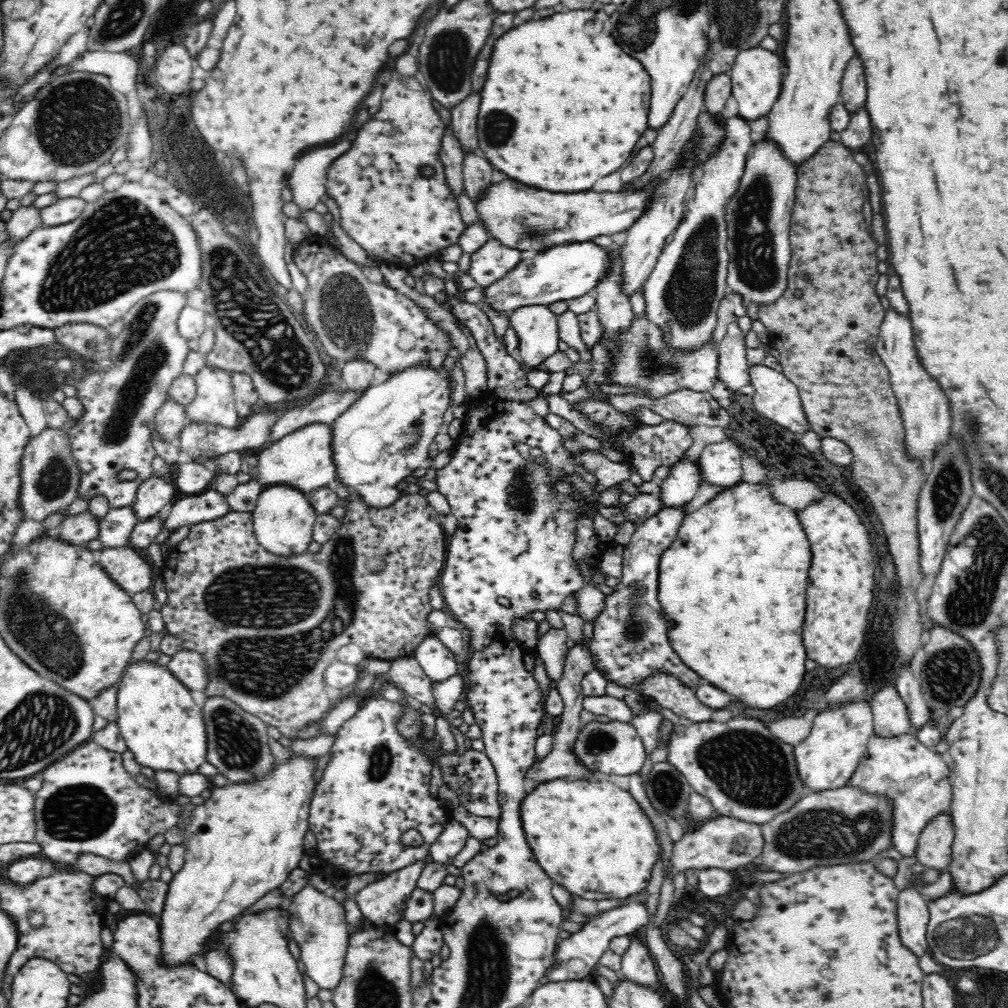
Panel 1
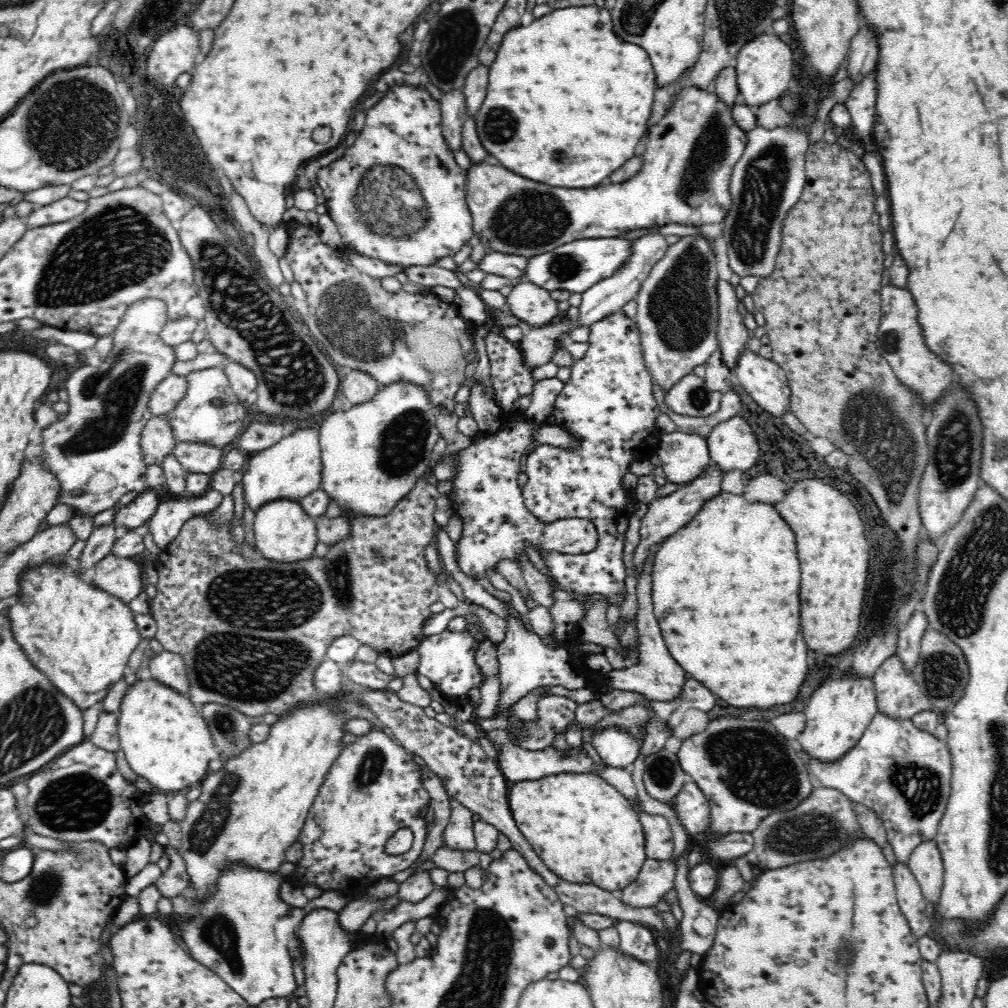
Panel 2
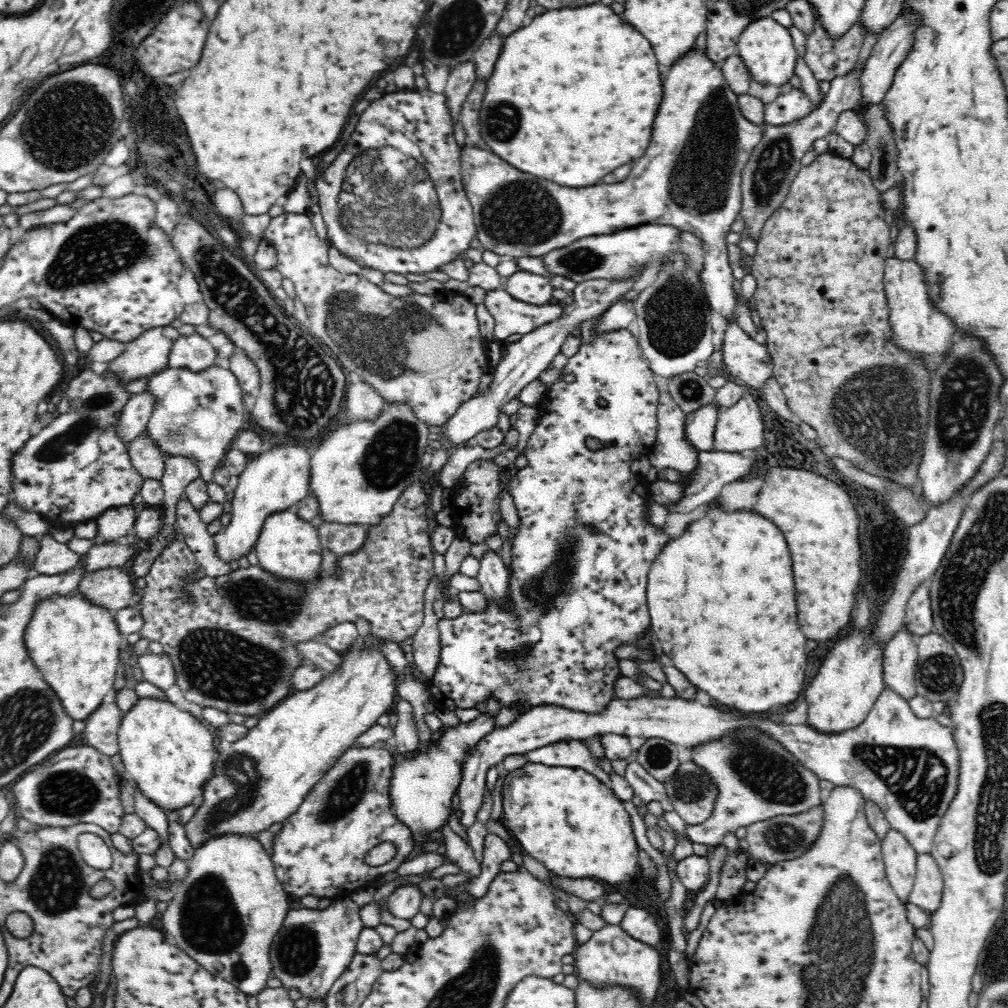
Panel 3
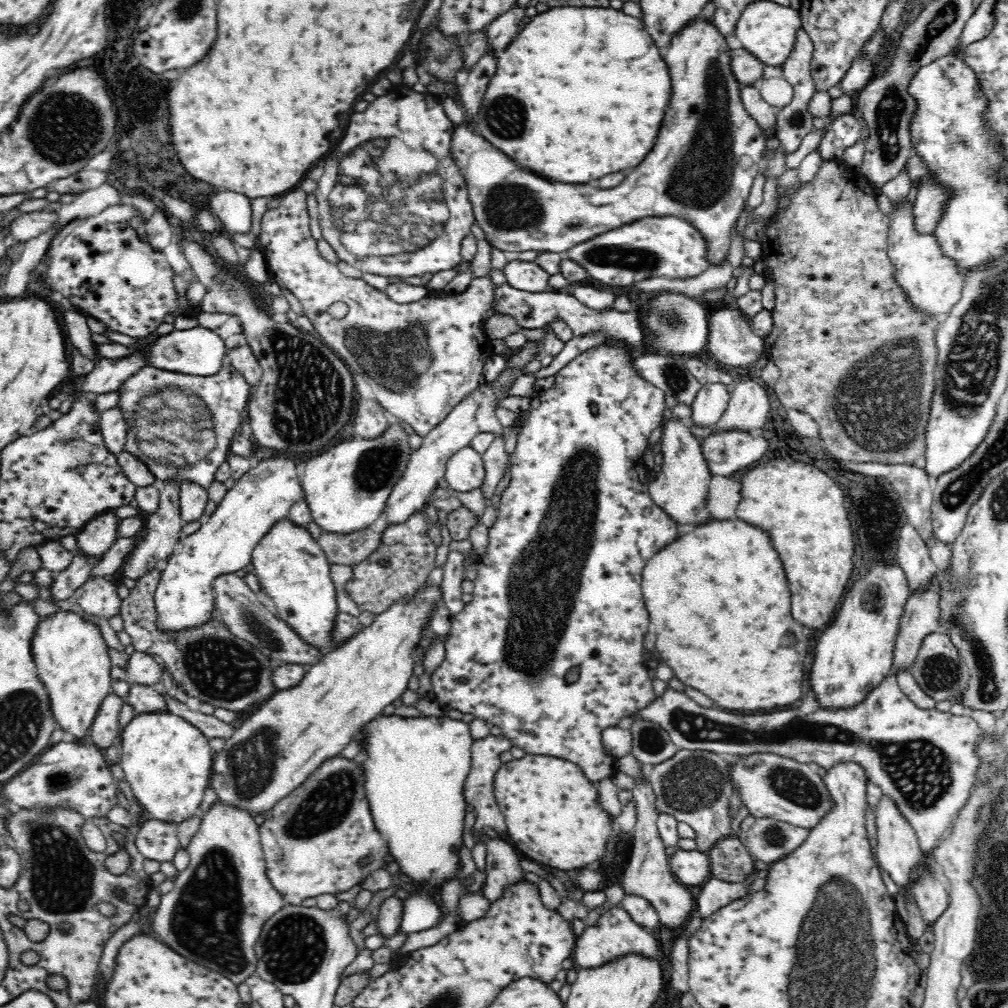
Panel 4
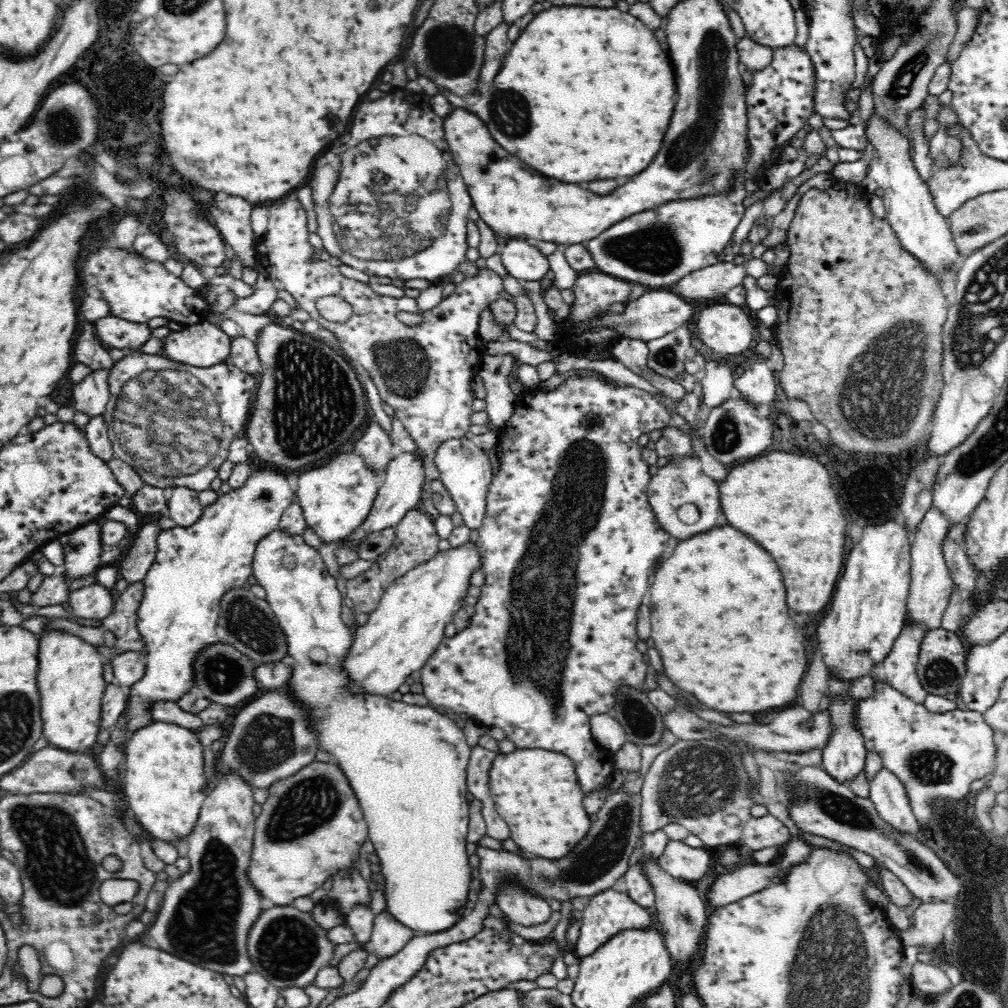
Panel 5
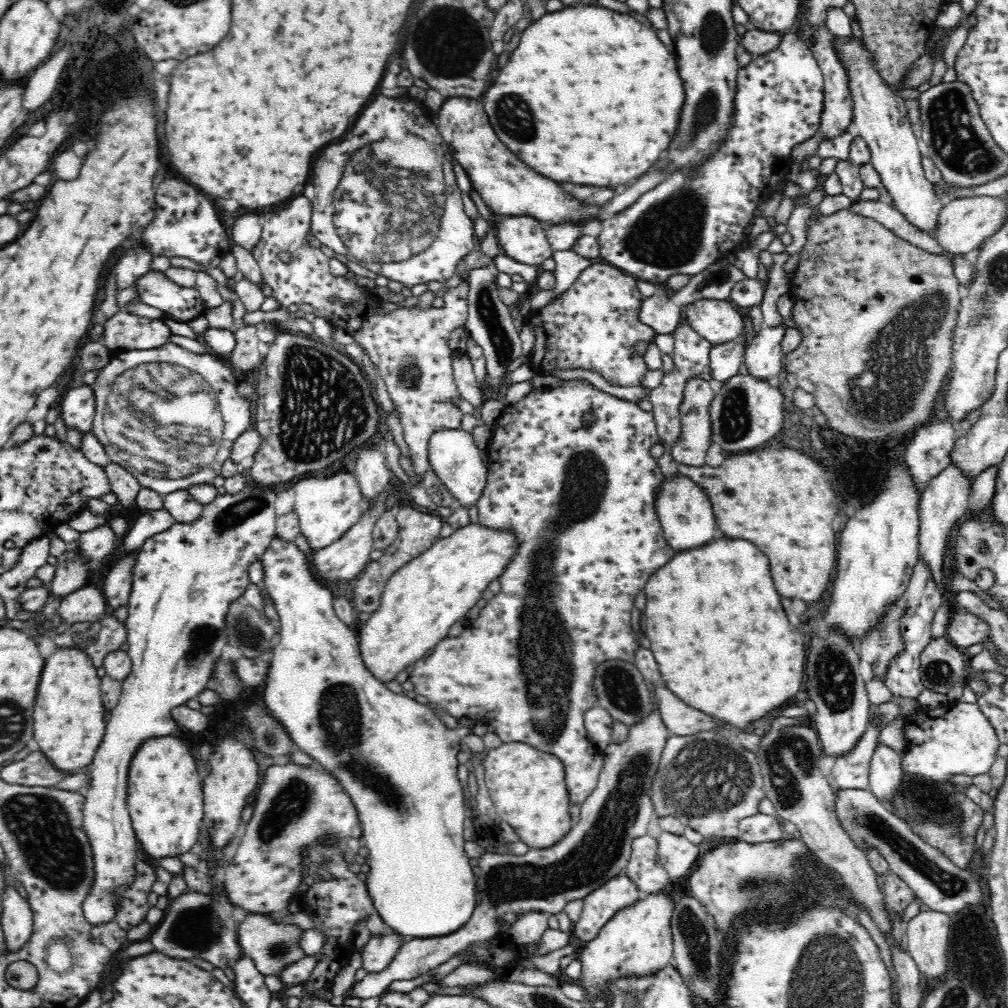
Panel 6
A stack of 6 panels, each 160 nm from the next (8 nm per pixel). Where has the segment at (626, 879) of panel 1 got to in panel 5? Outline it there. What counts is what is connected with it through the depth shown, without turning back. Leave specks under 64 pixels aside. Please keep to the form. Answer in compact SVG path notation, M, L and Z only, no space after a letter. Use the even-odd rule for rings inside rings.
M517 748L510 754L495 755L488 777L495 809L508 823L511 839L522 850L546 860L562 860L590 832L593 816L588 814L582 804L586 794L580 786L577 767L569 756L541 748Z

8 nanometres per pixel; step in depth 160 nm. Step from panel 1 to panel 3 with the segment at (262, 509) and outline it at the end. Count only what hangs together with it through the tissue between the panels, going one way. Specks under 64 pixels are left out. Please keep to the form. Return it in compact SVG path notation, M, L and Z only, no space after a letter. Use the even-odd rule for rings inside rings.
M293 508L270 514L255 544L259 565L286 580L312 580L322 572L321 540L317 528L302 519Z

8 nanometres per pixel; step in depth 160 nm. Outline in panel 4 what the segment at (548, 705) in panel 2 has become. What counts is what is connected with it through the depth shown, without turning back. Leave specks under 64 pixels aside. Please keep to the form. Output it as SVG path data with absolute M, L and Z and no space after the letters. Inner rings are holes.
M892 672L868 693L863 703L840 711L819 708L806 714L782 710L764 716L736 716L718 708L702 707L683 691L668 687L662 696L630 717L632 723L644 719L663 728L679 749L703 750L728 758L773 752L814 768L822 767L826 772L840 763L856 763L864 769L867 782L878 786L896 803L902 817L914 829L925 857L970 798L980 764L974 753L974 744L982 732L979 722L968 714L955 716L950 711L918 708L902 692ZM488 734L486 737L476 739L471 746L471 768L466 777L463 793L464 800L469 809L472 809L477 815L476 823L473 830L477 833L481 829L491 827L499 836L506 836L507 826L505 823L505 816L497 805L495 799L495 792L493 782L495 774L502 766L500 754L510 751L514 747L513 742L506 735L492 735Z

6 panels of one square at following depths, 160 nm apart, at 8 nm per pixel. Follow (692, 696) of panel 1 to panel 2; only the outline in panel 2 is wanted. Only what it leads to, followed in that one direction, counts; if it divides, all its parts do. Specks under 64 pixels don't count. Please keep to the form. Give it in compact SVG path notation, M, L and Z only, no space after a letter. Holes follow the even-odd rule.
M659 545L654 546L651 555L644 565L643 573L637 580L637 601L638 609L635 614L637 620L637 629L639 632L639 662L630 667L622 669L611 669L606 675L605 684L607 689L618 689L622 691L630 691L644 695L648 701L670 702L679 699L686 682L686 672L674 661L670 655L668 647L666 647L658 621L653 613L652 600L652 564Z

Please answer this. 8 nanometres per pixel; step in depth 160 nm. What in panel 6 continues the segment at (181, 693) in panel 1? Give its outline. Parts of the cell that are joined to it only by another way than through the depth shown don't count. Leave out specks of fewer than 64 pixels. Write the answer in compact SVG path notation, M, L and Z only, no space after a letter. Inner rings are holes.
M180 733L152 736L131 758L127 807L140 848L152 858L179 857L200 839L203 824L204 767L192 754L190 739Z

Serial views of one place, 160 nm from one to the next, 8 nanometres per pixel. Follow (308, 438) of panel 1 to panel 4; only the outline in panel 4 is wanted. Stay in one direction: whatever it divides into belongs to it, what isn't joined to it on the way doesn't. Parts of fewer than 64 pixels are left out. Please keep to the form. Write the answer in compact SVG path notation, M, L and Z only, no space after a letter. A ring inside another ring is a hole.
M290 456L262 460L255 467L247 470L235 482L235 485L227 490L226 496L218 504L216 512L202 524L198 531L192 532L187 538L180 539L180 542L185 544L184 549L179 554L170 555L162 564L161 579L155 592L159 628L172 632L174 630L180 631L182 628L200 626L212 617L216 607L212 580L215 580L216 576L229 575L248 566L252 561L252 551L266 532L270 531L271 526L277 521L286 519L291 506L298 500L305 498L302 483L296 473L298 472L297 465L298 462Z

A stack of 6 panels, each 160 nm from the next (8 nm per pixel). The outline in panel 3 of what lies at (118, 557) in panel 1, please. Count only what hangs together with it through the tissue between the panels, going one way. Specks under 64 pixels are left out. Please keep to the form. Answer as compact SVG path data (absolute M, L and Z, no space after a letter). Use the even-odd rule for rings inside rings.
M110 567L86 572L77 590L91 602L115 613L132 605L134 588L135 582L132 582L130 572L122 567Z

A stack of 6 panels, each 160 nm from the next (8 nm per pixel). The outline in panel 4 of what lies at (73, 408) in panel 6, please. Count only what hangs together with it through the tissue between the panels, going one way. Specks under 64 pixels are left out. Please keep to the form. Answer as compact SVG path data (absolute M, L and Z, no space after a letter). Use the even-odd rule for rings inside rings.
M162 323L156 330L154 336L144 340L140 346L126 346L130 349L128 356L124 358L105 359L96 361L93 370L86 376L83 389L86 393L103 394L118 391L124 381L128 380L144 367L152 367L149 361L149 352L153 344L163 336L174 330L172 323Z

